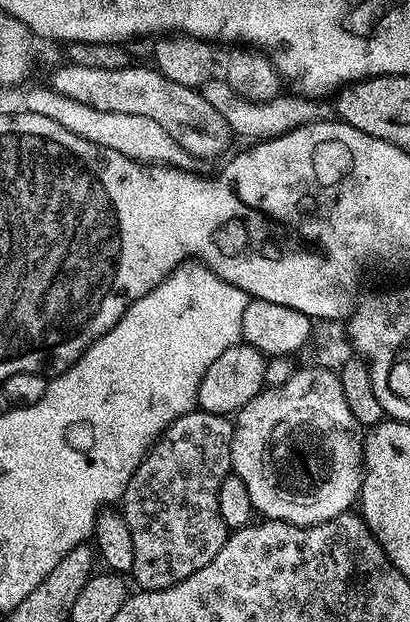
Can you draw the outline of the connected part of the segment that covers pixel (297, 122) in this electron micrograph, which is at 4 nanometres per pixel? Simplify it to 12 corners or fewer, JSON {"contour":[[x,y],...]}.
{"contour":[[222,77],[200,90],[233,134],[264,142],[329,122],[329,102],[281,93],[250,103]]}

